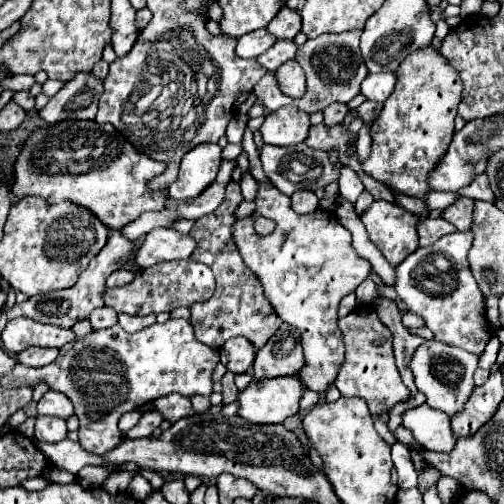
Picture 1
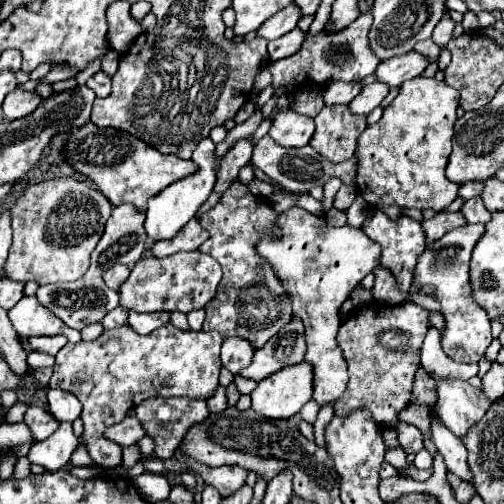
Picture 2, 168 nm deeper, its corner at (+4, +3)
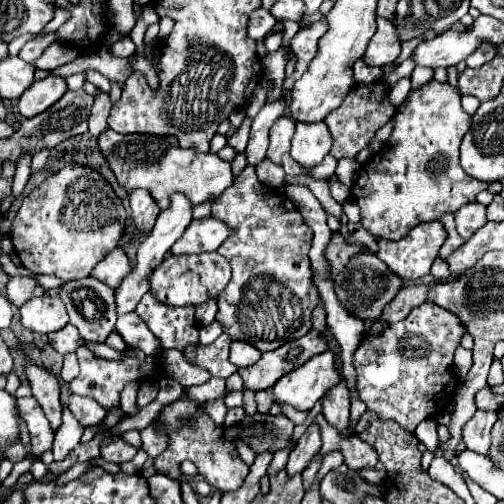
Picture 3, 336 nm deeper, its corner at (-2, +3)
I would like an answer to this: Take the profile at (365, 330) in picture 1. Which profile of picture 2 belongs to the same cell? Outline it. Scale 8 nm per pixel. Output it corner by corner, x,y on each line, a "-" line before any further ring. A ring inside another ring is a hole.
367,303
351,311
351,315
341,321
337,335
337,343
349,365
349,385
337,399
335,413
347,415
357,407
365,407
371,411
377,425
397,425
397,413
409,405
411,383
419,363
419,349
429,327
427,309
413,303

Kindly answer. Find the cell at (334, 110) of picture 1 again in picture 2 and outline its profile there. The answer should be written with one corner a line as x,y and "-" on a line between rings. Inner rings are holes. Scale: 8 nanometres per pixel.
333,83
325,89
323,101
327,107
333,105
347,105
353,101
353,97
361,91
361,83

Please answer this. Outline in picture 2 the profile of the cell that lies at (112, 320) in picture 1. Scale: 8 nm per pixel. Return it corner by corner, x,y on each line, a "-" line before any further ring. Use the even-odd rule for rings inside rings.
115,307
113,311
109,311
109,313
101,319
101,325
103,325
103,329
113,329
113,327
125,325
125,319
127,319
127,311
125,311
123,307

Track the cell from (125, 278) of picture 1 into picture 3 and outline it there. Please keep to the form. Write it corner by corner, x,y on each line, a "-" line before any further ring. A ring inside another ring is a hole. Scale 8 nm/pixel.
115,249
101,263
95,265
95,269
91,271
91,277
99,279
101,283
115,289
119,285
119,279
123,279
123,275
127,275
127,271
131,271
131,265
129,265
125,251

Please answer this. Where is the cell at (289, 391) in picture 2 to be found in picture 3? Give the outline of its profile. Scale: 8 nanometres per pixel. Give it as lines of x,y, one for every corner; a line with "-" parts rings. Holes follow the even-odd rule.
333,351
315,355
299,369
283,375
273,387
273,395
299,411
309,411
331,387
341,381

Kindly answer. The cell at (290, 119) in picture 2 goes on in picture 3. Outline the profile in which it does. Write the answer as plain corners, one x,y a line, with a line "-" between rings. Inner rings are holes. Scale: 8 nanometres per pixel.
323,121
297,123
297,131
291,143
291,157
305,169
313,169
331,151
333,137

